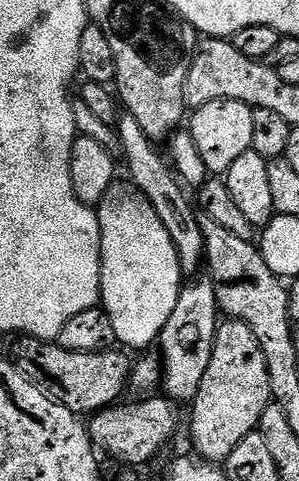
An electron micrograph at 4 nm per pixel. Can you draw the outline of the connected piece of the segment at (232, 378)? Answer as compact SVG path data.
M225 319L217 326L215 335L215 347L211 355L211 363L207 366L207 375L203 375L203 383L199 383L199 391L191 402L193 414L189 417L189 437L193 440L192 452L205 463L224 463L247 439L247 435L255 432L263 411L271 403L269 396L269 380L267 379L266 360L263 359L263 351L259 347L259 341L247 327L247 323Z

